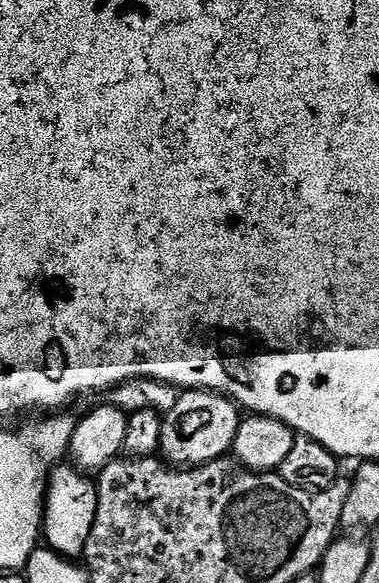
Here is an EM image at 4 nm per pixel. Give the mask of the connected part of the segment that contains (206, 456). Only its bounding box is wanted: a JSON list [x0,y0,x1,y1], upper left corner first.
[159,390,241,468]

